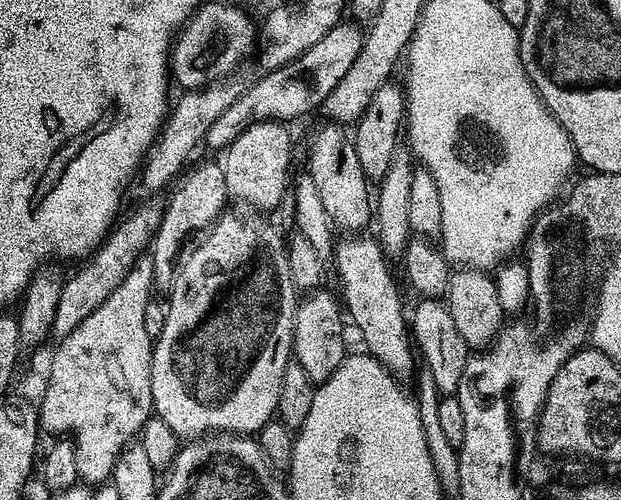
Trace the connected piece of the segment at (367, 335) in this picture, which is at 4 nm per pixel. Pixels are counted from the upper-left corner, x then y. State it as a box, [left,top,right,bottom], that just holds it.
[334,236,417,380]

